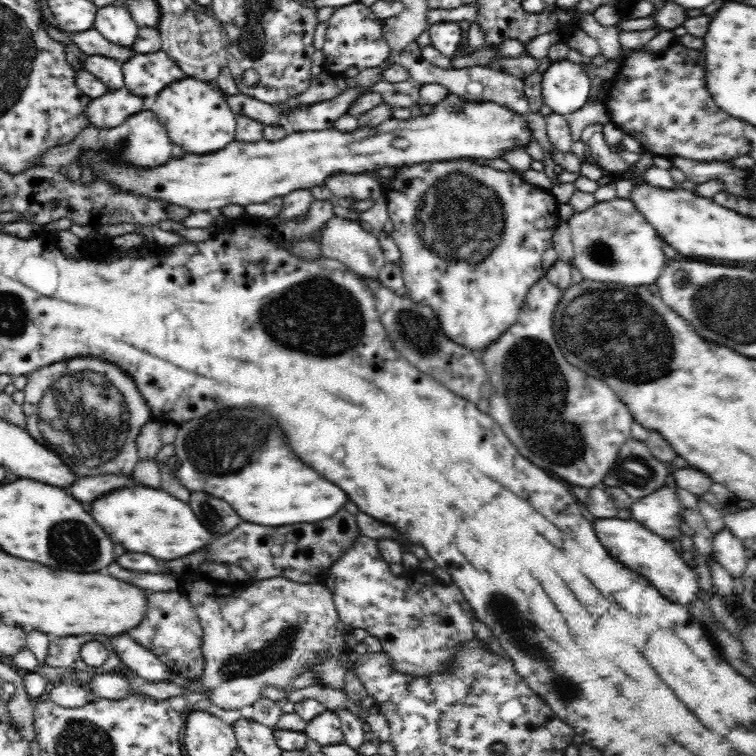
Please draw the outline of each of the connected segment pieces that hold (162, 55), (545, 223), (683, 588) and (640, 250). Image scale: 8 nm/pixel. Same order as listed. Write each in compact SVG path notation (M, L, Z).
M162 50L154 54L136 54L124 62L122 72L124 88L128 88L134 96L144 98L146 102L152 102L152 98L156 98L164 86L186 78L176 62Z
M446 160L446 162L422 162L416 166L406 168L400 176L394 174L388 188L384 190L384 196L388 200L388 214L394 222L394 240L398 242L398 250L400 250L400 270L402 270L402 278L404 278L404 288L406 288L406 298L418 306L430 308L434 312L434 316L440 322L440 328L444 330L446 338L460 346L466 348L472 354L484 354L494 342L500 340L500 336L510 330L520 316L520 308L524 306L524 300L530 292L530 288L540 280L546 278L546 272L542 268L542 254L546 250L552 248L552 232L558 226L558 200L554 198L554 194L550 190L544 190L542 186L534 186L526 180L522 180L520 176L516 176L514 172L500 172L500 170L492 170L492 168L482 168L478 164L474 164L474 160Z
M616 518L596 520L594 528L596 528L598 538L606 546L606 550L614 558L618 558L618 562L624 562L628 568L646 576L650 580L650 584L654 584L666 600L670 600L672 604L680 604L680 606L690 606L692 602L698 600L698 596L702 592L702 588L698 586L698 572L692 570L684 562L682 554L678 554L674 550L672 542L654 534L646 526L642 526L638 522L630 522L630 520L616 520Z
M614 198L610 202L596 202L592 208L574 214L570 220L574 264L586 280L620 282L626 286L656 284L664 272L668 258L664 256L664 240L654 226L636 210L632 200Z

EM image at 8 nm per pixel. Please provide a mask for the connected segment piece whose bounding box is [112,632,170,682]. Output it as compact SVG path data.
M128 632L116 634L116 638L112 638L112 646L124 662L124 668L130 668L140 678L150 682L170 682L170 668L154 652L140 646Z

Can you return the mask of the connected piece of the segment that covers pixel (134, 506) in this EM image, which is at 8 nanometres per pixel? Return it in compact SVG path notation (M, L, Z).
M126 486L100 494L90 502L92 520L104 530L114 544L120 544L128 552L142 552L154 558L176 560L210 540L210 532L202 528L198 518L192 514L190 506L172 498L162 490L150 490L146 486Z

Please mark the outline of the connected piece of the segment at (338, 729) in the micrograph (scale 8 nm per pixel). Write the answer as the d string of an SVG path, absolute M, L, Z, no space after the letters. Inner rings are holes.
M324 710L316 718L312 718L304 730L304 734L312 740L316 740L320 746L332 746L344 742L344 730L342 720L336 712Z

